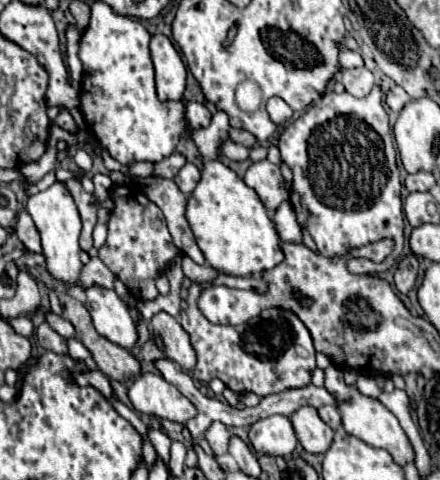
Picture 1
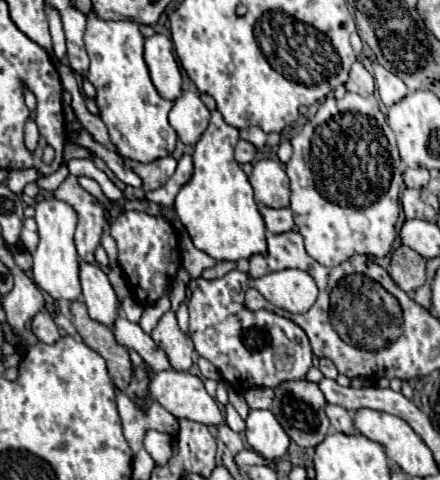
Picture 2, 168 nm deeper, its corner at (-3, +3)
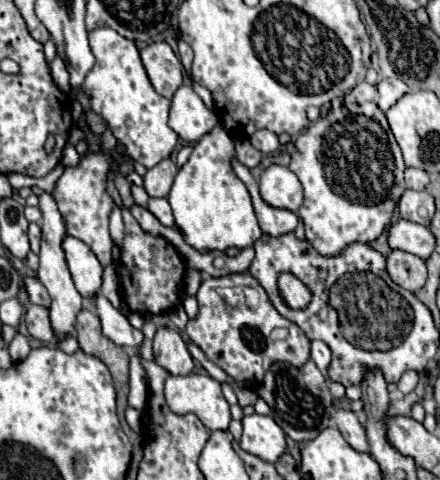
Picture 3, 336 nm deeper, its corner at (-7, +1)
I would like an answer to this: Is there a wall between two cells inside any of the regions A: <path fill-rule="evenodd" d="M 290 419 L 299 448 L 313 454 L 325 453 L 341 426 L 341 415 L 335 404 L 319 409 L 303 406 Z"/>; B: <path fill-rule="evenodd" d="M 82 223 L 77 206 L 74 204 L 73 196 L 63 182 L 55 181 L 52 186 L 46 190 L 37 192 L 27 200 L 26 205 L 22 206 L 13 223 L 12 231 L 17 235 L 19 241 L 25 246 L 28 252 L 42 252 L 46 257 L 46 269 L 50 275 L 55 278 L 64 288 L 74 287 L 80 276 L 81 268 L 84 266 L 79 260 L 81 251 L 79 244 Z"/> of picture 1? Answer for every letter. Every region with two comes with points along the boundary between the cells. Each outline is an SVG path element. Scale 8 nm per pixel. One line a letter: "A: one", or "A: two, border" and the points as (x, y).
A: two, border (317, 409), (318, 415), (335, 431)
B: two, border (22, 208), (30, 216), (39, 234), (42, 251)

